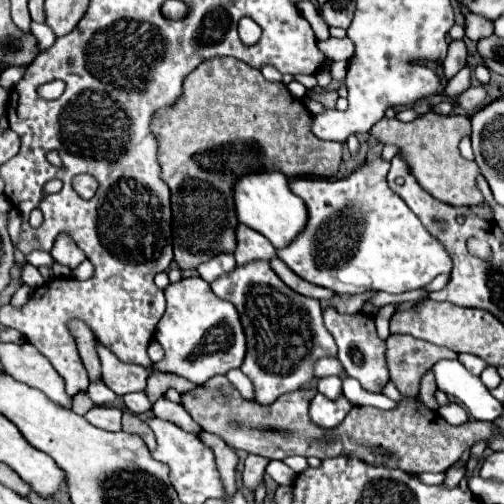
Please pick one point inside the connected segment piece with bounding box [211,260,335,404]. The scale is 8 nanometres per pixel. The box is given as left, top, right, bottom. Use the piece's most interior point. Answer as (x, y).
(286, 336)

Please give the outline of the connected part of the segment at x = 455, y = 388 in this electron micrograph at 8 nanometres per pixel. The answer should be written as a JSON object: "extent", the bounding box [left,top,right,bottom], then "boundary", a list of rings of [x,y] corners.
{"extent":[433,360,503,420],"boundary":[[[439,360],[433,366],[437,388],[457,398],[475,420],[497,420],[503,412],[503,404],[491,396],[479,378],[471,378],[465,368],[455,368],[457,360]]]}

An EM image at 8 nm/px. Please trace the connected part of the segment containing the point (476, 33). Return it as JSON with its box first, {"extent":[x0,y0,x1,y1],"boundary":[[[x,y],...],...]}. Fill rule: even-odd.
{"extent":[465,14,493,42],"boundary":[[[467,14],[465,16],[465,36],[473,42],[487,38],[493,34],[493,24],[477,14]]]}

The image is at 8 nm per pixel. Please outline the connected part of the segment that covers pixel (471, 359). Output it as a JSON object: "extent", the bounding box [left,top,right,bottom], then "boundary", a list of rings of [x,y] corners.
{"extent":[459,354,487,376],"boundary":[[[459,354],[459,362],[473,374],[473,376],[479,376],[483,372],[483,368],[487,366],[481,358],[473,356],[473,354]]]}

